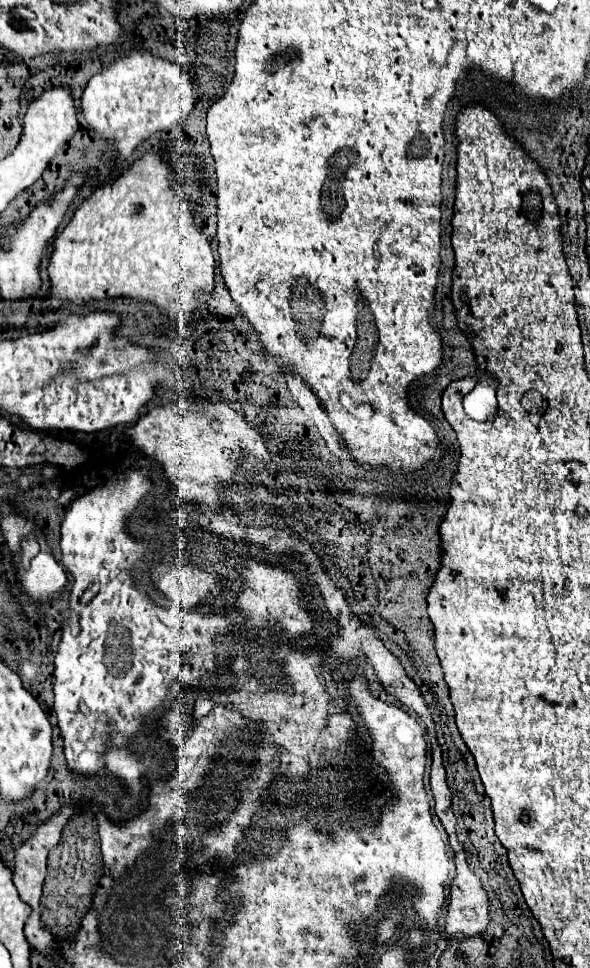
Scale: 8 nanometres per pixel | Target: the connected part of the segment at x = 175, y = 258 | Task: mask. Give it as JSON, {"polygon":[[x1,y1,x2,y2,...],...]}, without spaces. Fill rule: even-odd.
{"polygon":[[147,152,129,170,125,170,121,178,97,188,87,200,83,200,83,204,75,210,69,226,63,228,55,238,55,250,49,264,49,298,55,302,47,304,45,308,59,308,59,300,75,300,81,304,91,298,99,300,115,296,147,298,159,308,167,308,169,312,191,311,192,314,193,310,197,310,197,304,199,308,206,308,209,292,214,286,216,260,207,238,197,226,195,214,191,212,185,196,177,190,179,182,181,178,171,172,169,164,163,162,159,154],[137,206,143,210,137,212]]}

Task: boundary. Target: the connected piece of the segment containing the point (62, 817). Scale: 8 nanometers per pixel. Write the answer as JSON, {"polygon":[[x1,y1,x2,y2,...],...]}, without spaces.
{"polygon":[[63,808,61,814,49,818,43,826,37,828,37,832,17,850,17,856,14,858,13,865,13,884,15,888,19,890,19,896,25,904,31,906,31,918,27,920,27,928,25,928,25,936,27,936,27,942,31,942,31,932,29,932,29,926,37,926,37,904,39,904,39,898,41,898,41,886,43,886,43,880,45,880,45,866,47,866,47,852,59,842,61,838,61,830,63,826,67,824,67,812,69,808]]}

